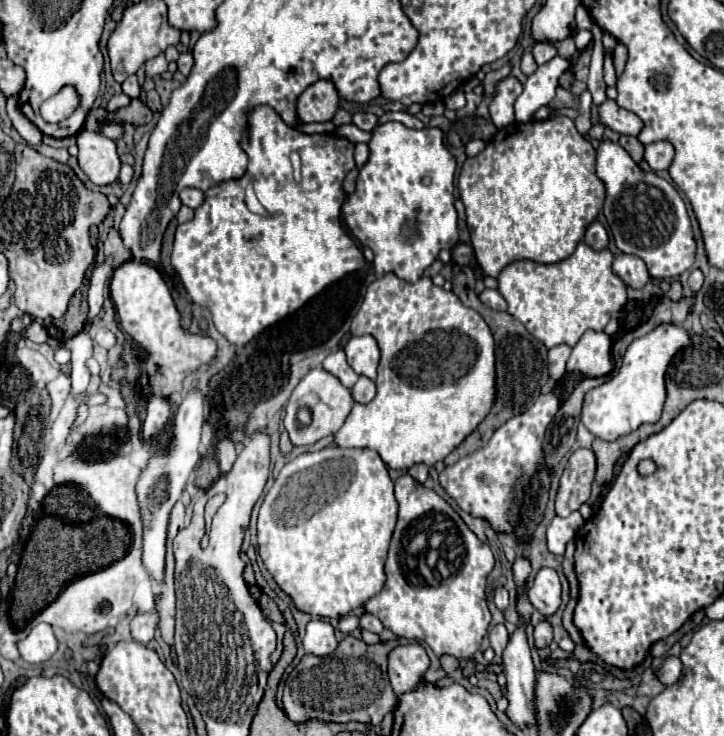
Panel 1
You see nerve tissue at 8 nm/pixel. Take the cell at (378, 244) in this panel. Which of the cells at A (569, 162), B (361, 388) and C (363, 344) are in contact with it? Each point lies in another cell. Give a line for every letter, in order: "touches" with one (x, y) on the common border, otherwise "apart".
A: touches (456, 188)
B: apart
C: apart

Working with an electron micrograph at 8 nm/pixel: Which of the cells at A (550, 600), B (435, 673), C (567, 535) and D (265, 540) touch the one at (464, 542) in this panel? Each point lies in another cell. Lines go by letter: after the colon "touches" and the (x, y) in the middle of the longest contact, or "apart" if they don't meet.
A: apart
B: touches (435, 653)
C: apart
D: touches (389, 544)

